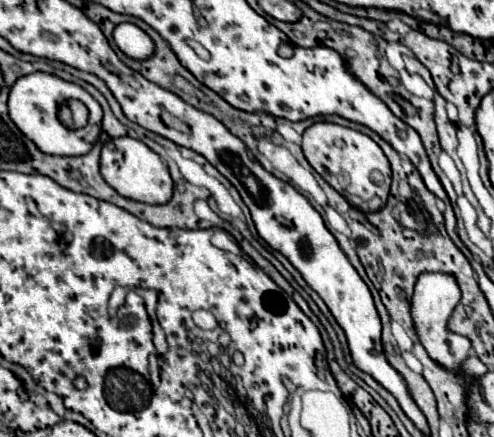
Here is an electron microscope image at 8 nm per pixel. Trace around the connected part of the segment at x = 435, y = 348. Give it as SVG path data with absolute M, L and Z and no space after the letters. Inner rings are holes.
M438 272L420 274L420 278L416 282L414 296L412 296L412 320L416 326L418 338L420 338L422 346L426 348L426 352L430 354L430 358L452 372L460 372L464 358L468 357L468 354L462 356L462 352L460 352L460 340L469 339L460 334L454 334L453 337L450 337L452 332L448 330L448 320L450 320L458 302L460 302L460 290L454 284L452 276L438 274ZM456 352L460 352L460 358L456 358Z

